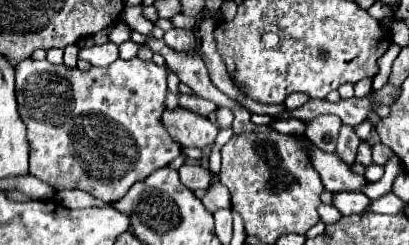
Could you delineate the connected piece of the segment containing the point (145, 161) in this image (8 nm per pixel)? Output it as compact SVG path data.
M138 57L128 61L116 59L108 67L90 67L88 71L52 65L46 59L20 61L16 65L16 97L20 117L28 127L30 173L56 191L82 189L104 203L114 203L122 199L134 183L170 165L170 161L182 153L182 147L168 135L162 123L168 73L168 65L156 65L154 61L142 61Z

